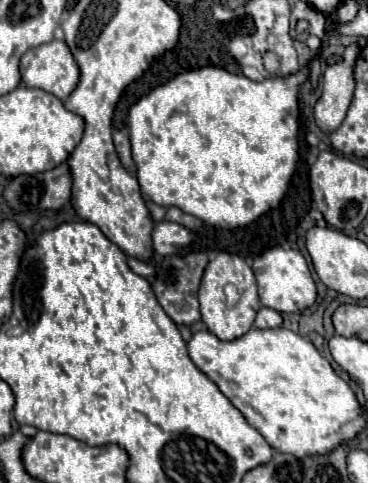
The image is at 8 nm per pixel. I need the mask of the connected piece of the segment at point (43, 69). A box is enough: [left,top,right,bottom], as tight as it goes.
[20,40,80,100]

